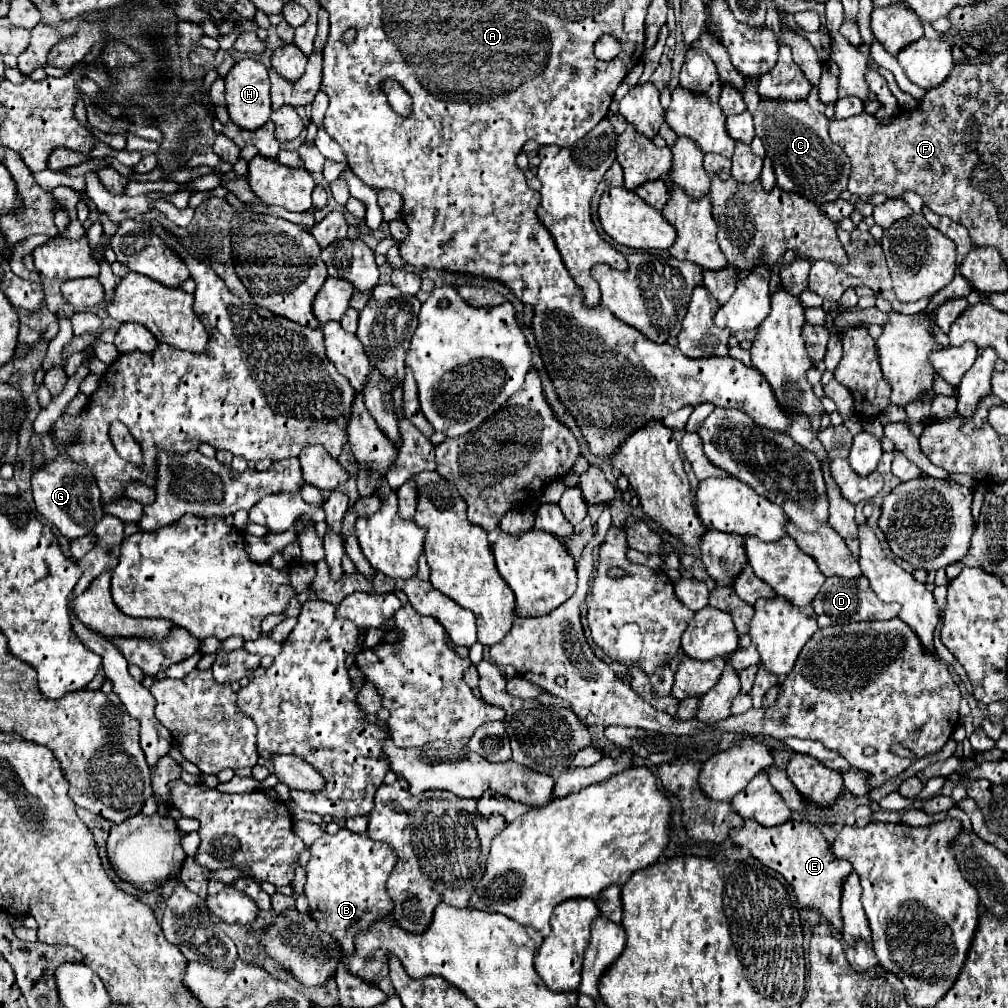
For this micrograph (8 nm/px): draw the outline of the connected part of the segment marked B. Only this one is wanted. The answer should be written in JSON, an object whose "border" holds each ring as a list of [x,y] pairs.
{"border":[[[346,827],[336,835],[324,833],[310,845],[310,853],[304,887],[310,901],[310,917],[320,931],[334,937],[342,955],[354,955],[356,935],[392,913],[394,903],[386,893],[386,879],[396,865],[396,853],[388,843],[372,841],[366,833],[358,835]]]}

